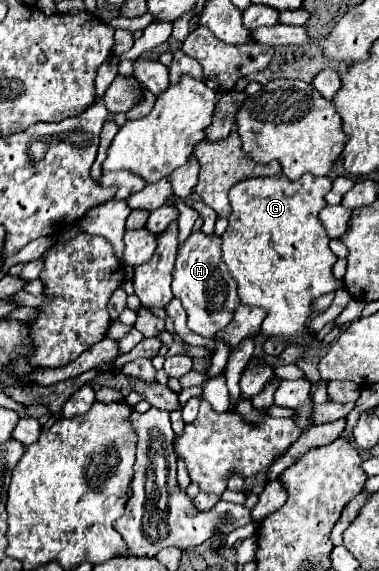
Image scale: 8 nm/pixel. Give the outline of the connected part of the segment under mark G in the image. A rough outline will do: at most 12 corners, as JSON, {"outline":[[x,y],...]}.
{"outline":[[329,177],[229,191],[223,261],[259,335],[313,337],[339,289]]}

